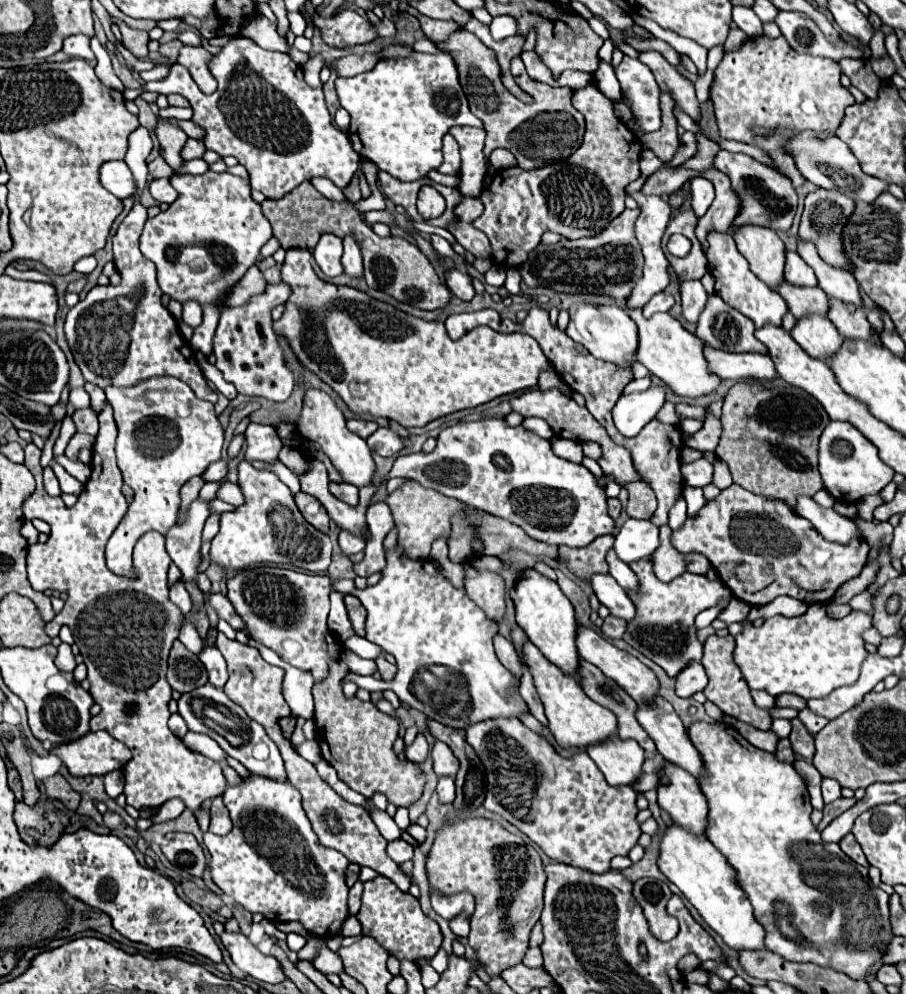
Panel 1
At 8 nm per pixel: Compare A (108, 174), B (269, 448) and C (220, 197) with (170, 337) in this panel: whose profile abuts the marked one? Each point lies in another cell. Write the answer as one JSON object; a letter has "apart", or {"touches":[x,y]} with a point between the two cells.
{"A":{"touches":[132,176]},"B":"apart","C":{"touches":[141,249]}}

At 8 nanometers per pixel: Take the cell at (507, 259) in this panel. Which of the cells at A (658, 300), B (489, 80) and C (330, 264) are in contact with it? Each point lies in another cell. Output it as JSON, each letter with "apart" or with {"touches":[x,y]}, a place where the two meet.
{"A":"apart","B":{"touches":[572,152]},"C":"apart"}

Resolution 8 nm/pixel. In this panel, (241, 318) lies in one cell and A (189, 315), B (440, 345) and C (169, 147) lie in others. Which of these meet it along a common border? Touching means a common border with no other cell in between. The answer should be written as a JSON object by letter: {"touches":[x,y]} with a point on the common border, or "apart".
{"A":"apart","B":{"touches":[291,290]},"C":"apart"}

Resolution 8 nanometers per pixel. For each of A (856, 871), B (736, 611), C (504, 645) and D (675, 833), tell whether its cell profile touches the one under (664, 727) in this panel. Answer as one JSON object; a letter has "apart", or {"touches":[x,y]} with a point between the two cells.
{"A":{"touches":[697,750]},"B":"apart","C":"apart","D":"apart"}

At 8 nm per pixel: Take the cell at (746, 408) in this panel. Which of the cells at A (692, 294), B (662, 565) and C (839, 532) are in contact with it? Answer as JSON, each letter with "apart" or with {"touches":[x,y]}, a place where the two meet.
{"A":"apart","B":"apart","C":{"touches":[799,497]}}

